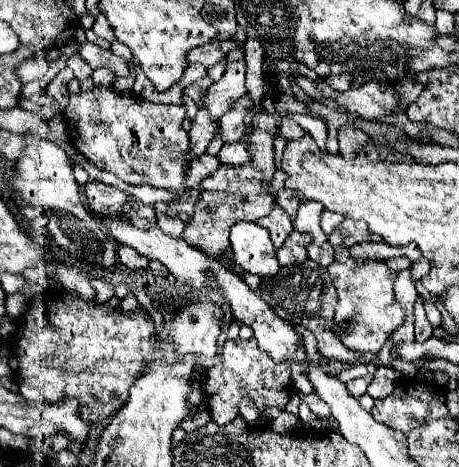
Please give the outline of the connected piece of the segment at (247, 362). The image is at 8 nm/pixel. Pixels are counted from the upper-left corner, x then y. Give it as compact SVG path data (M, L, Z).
M227 340L223 348L223 360L205 372L204 402L217 424L227 424L239 414L237 402L239 396L245 394L255 400L259 412L263 412L265 406L285 408L291 394L291 368L287 364L275 364L255 340Z

